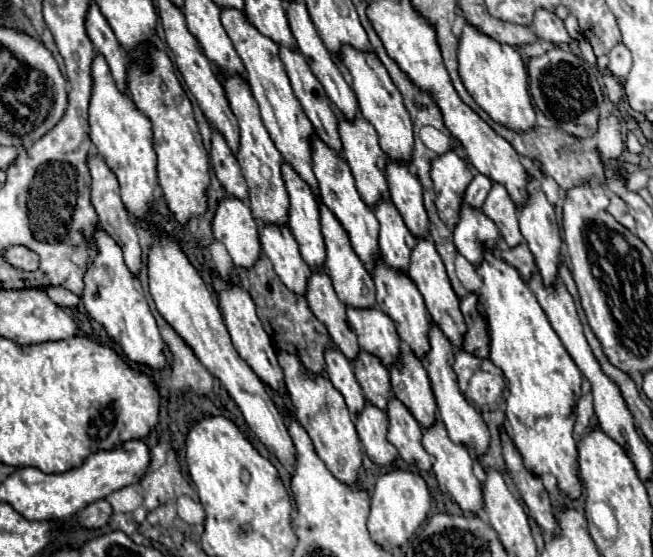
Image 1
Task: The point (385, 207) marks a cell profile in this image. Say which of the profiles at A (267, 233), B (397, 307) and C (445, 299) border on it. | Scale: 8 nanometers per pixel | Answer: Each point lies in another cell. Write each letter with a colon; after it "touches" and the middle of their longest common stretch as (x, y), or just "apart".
A: apart
B: touches (389, 264)
C: touches (410, 254)

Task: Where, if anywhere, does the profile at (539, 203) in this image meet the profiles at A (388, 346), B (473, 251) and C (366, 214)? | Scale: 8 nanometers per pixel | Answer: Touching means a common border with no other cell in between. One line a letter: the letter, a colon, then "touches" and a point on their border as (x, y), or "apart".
A: apart
B: apart
C: apart

